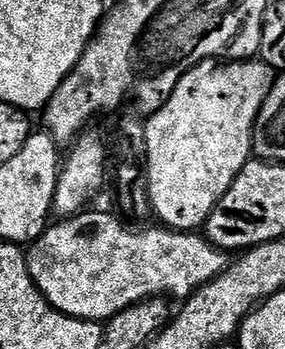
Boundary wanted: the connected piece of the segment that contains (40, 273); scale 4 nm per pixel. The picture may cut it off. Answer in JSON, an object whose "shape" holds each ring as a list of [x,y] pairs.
{"shape":[[[92,210],[56,221],[60,223],[53,222],[26,251],[28,272],[36,282],[36,288],[45,295],[51,307],[64,315],[107,321],[122,309],[143,299],[164,296],[183,301],[199,287],[205,287],[212,279],[218,278],[230,262],[229,256],[219,247],[213,247],[203,234],[181,233],[160,225],[148,227],[145,231],[135,231],[104,211]]]}

